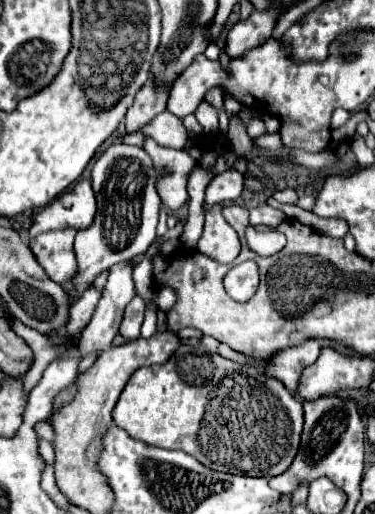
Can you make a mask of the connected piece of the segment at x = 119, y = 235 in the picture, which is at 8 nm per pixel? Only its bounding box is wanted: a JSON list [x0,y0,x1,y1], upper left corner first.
[75,143,161,295]

